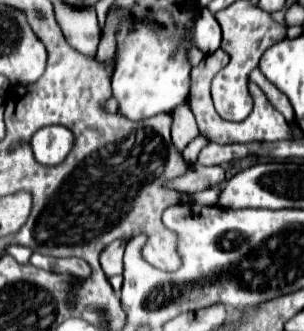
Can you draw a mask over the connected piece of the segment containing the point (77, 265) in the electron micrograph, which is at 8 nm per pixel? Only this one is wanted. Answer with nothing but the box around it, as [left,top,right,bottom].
[30,253,90,279]

